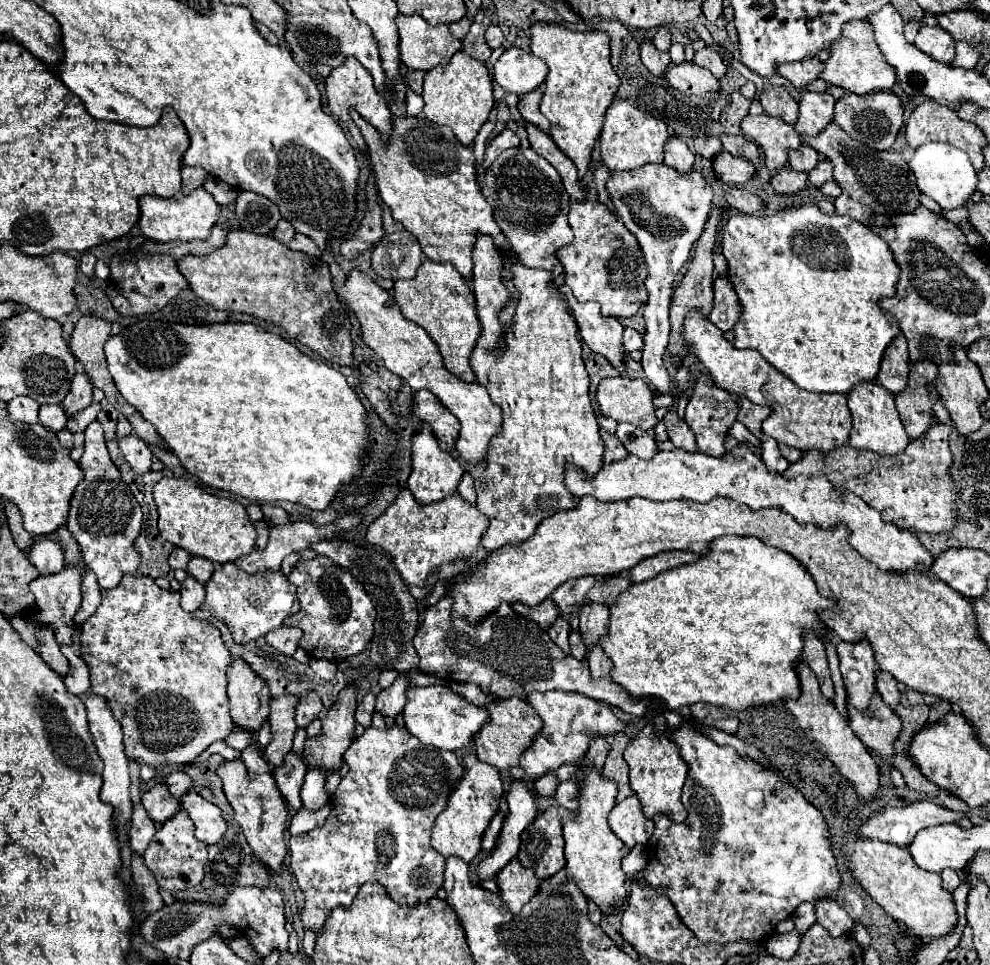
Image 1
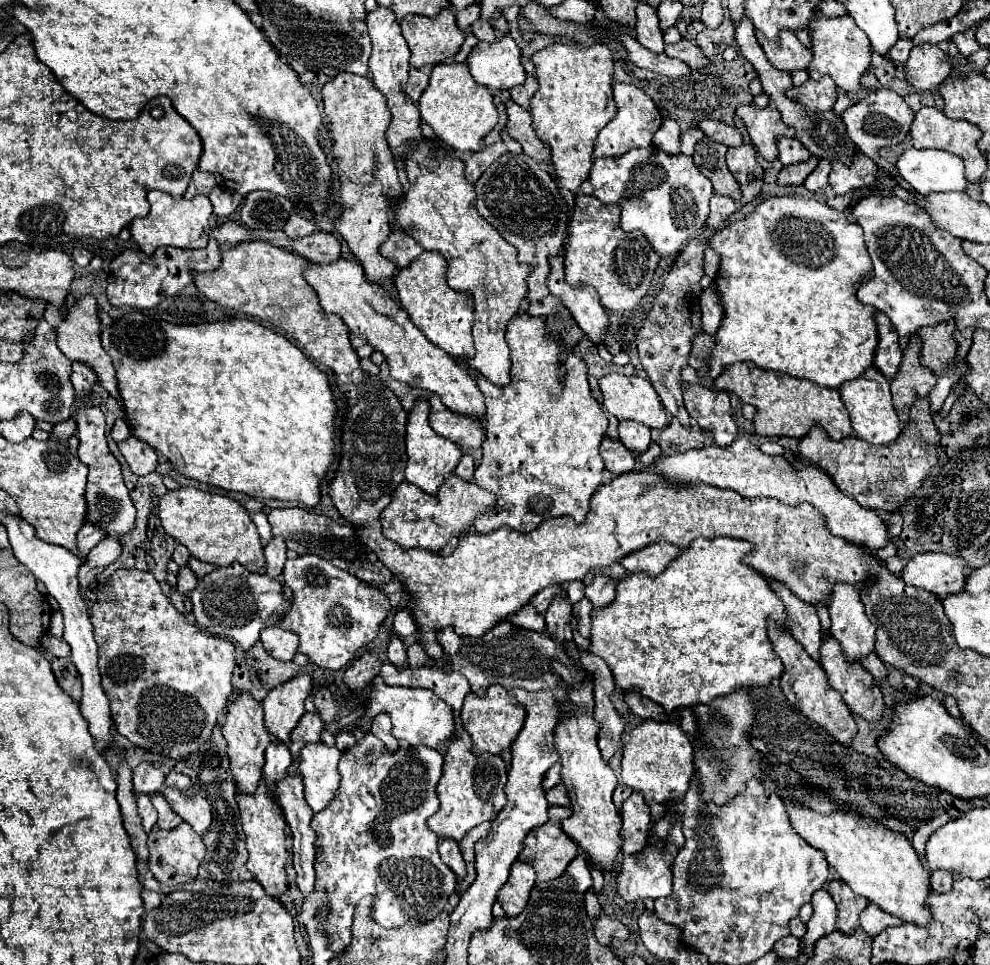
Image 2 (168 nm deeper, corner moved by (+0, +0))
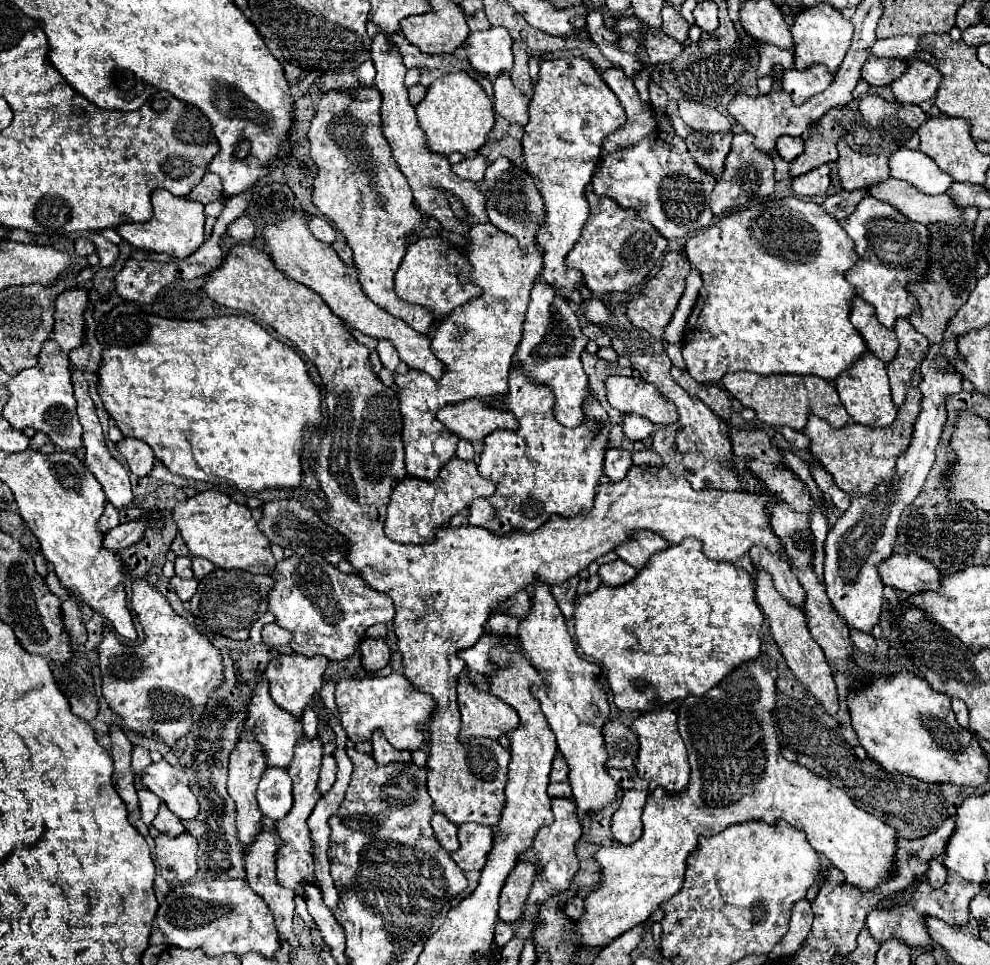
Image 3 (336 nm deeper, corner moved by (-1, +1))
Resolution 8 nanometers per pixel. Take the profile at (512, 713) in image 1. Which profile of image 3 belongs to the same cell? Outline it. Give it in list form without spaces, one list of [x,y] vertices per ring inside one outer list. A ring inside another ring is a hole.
[[[465,668],[458,677],[458,707],[462,713],[462,729],[460,729],[460,739],[478,739],[478,737],[488,737],[488,739],[500,739],[502,735],[514,731],[520,723],[518,713],[504,701],[496,699],[488,691],[488,683],[470,683],[468,671]]]

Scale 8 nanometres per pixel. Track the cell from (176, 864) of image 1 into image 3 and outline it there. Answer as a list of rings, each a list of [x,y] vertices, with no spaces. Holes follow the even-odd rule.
[[[160,833],[154,839],[154,843],[156,843],[154,853],[160,865],[160,873],[168,883],[190,881],[196,875],[198,843],[192,835],[182,833],[178,837],[170,837],[170,835]]]

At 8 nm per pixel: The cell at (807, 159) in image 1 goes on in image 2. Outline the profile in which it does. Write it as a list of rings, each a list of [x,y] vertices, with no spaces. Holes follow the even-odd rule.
[[[779,138],[777,148],[779,148],[779,160],[785,166],[797,164],[811,156],[811,152],[807,152],[807,148],[803,148],[803,144],[799,144],[799,140],[795,138]]]

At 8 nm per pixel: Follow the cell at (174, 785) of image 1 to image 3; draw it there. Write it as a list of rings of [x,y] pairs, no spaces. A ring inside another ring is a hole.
[[[134,747],[134,751],[132,751],[132,769],[134,769],[134,773],[140,775],[150,763],[152,763],[150,751],[146,747]]]

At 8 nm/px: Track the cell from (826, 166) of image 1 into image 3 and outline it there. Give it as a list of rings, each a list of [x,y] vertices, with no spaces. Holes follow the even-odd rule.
[[[820,165],[820,167],[808,171],[806,175],[794,177],[794,181],[792,181],[792,189],[802,197],[824,195],[828,185],[830,185],[830,167],[828,165]]]

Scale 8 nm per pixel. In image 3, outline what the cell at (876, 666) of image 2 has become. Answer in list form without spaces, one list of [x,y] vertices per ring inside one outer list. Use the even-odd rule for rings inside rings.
[[[850,631],[850,639],[852,639],[852,643],[854,643],[860,651],[864,651],[866,655],[874,655],[874,651],[876,651],[876,641],[874,641],[872,635],[864,635],[862,631]]]

